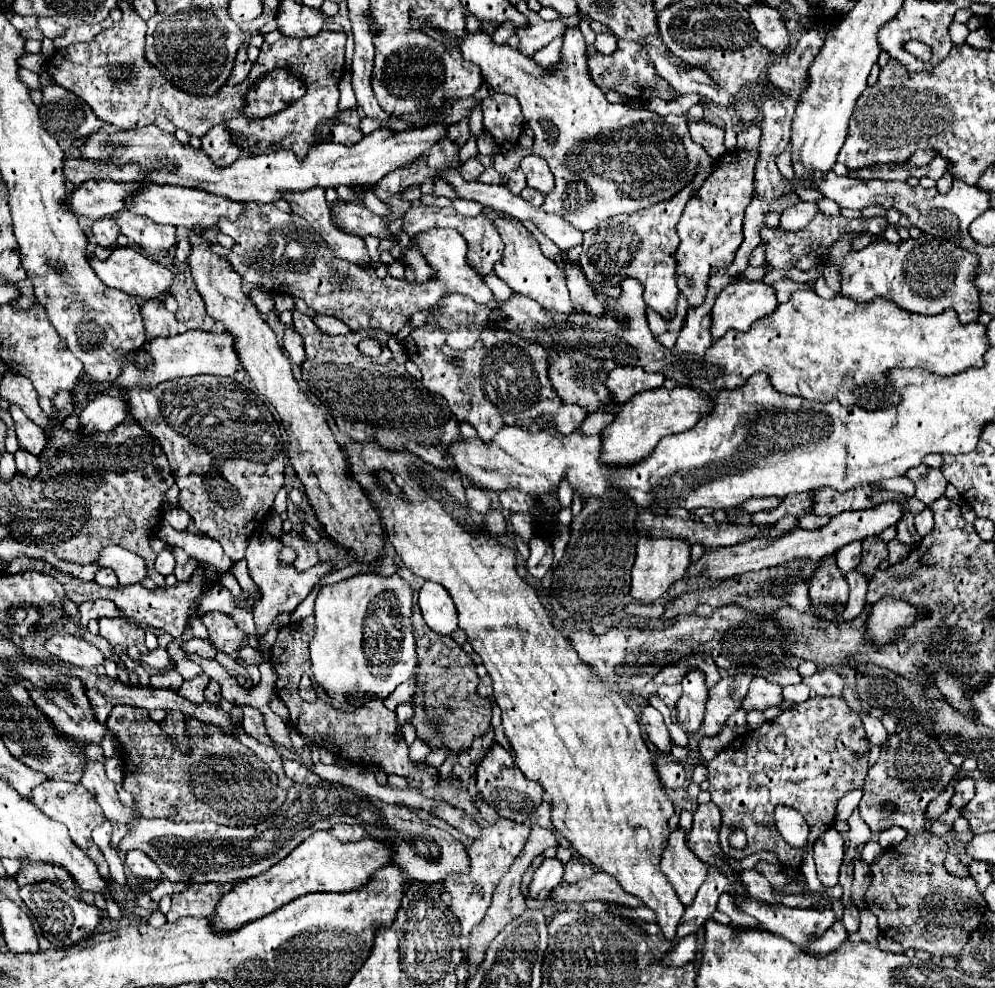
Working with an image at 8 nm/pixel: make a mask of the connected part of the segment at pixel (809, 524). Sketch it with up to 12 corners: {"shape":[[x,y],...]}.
{"shape":[[819,515],[799,517],[801,529],[819,529],[831,521],[831,517]]}

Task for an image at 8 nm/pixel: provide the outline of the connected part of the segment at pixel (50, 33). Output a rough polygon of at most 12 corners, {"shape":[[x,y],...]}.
{"shape":[[39,19],[45,37],[55,39],[65,33],[53,19]]}

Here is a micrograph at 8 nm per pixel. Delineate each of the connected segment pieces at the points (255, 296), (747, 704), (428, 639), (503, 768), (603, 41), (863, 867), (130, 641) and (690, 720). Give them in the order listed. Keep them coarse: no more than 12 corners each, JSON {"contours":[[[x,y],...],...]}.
{"contours":[[[259,287],[249,293],[261,313],[271,311],[273,301]],[[755,677],[743,709],[779,707],[783,687]],[[413,611],[417,737],[469,749],[491,725],[471,655]],[[497,741],[477,763],[477,795],[499,817],[527,821],[543,789]],[[609,33],[597,35],[595,49],[613,53],[617,39]],[[853,861],[851,899],[859,909],[871,885],[871,867]],[[99,619],[99,635],[111,645],[135,645],[149,653],[145,633],[121,619]],[[705,675],[683,677],[677,719],[693,735],[701,729],[707,703]]]}

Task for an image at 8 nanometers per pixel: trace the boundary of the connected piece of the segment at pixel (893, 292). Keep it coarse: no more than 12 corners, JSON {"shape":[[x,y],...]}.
{"shape":[[927,235],[827,247],[841,293],[979,319],[979,257]]}

